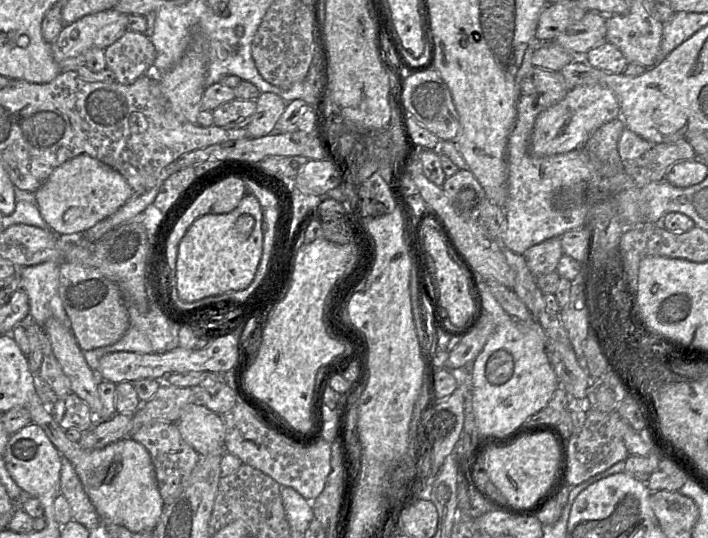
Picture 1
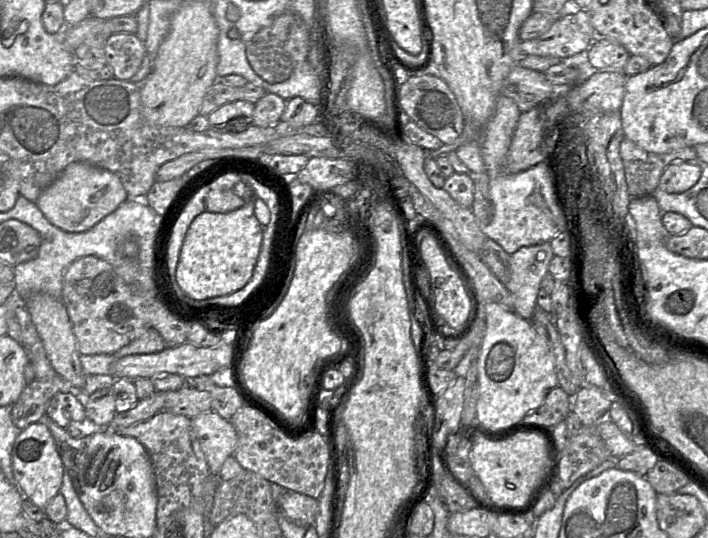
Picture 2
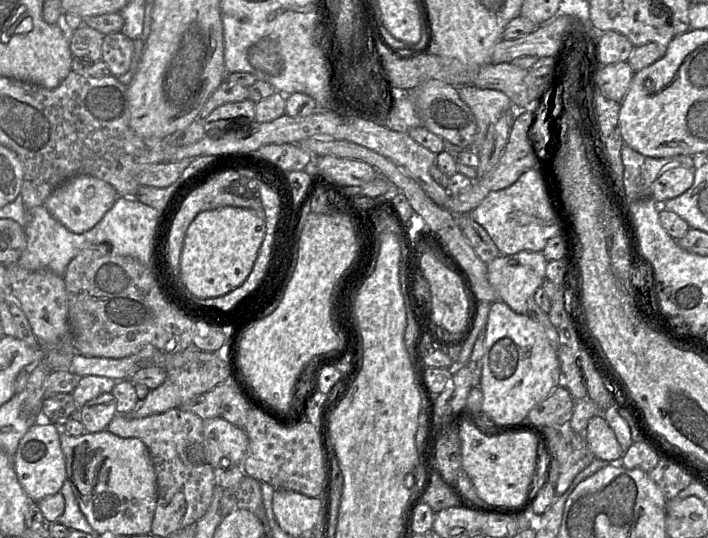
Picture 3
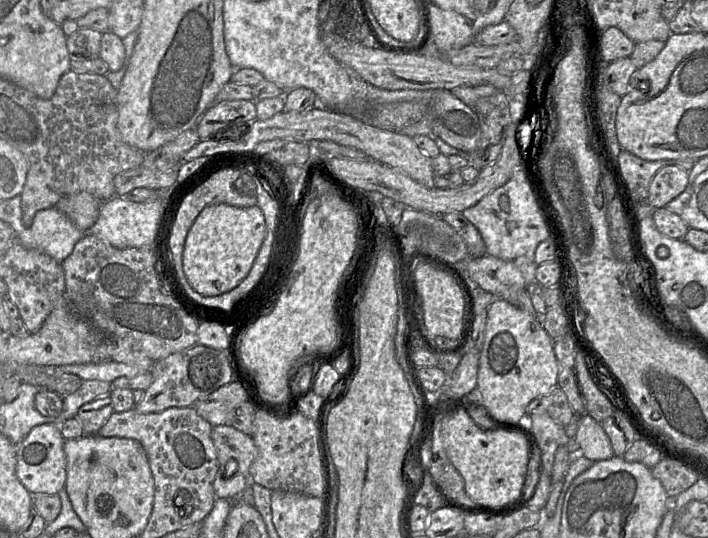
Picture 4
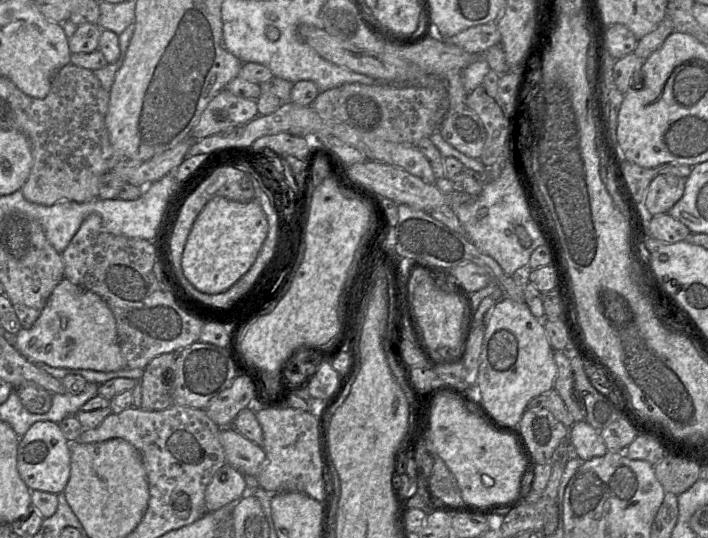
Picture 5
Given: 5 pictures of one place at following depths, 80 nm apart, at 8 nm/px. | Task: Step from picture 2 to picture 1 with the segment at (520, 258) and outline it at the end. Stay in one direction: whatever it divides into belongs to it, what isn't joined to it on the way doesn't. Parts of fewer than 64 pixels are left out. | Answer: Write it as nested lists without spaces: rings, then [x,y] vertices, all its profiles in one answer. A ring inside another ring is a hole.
[[[553,237],[527,249],[523,257],[530,272],[539,277],[555,271],[563,254],[560,237]]]

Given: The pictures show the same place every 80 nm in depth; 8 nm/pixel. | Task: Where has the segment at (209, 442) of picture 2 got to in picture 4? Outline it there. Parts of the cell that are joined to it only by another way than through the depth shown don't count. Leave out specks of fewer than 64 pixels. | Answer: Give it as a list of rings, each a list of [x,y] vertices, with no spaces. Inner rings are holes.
[[[230,425],[214,426],[211,437],[216,449],[220,472],[226,477],[240,473],[250,480],[250,467],[257,457],[252,436]]]

